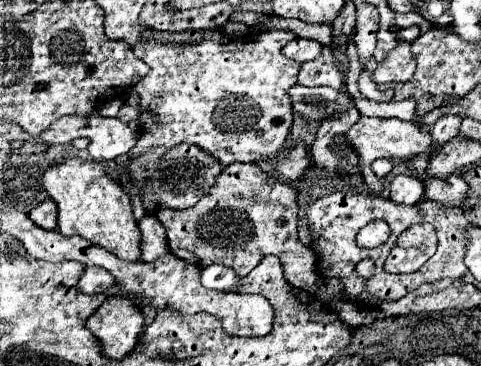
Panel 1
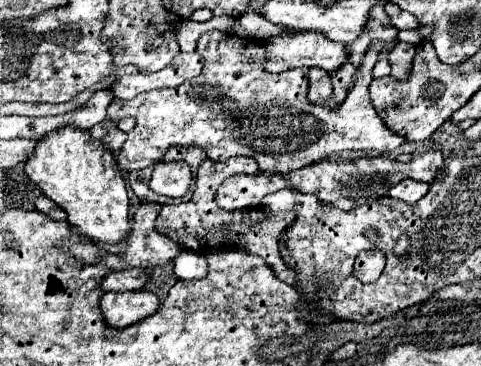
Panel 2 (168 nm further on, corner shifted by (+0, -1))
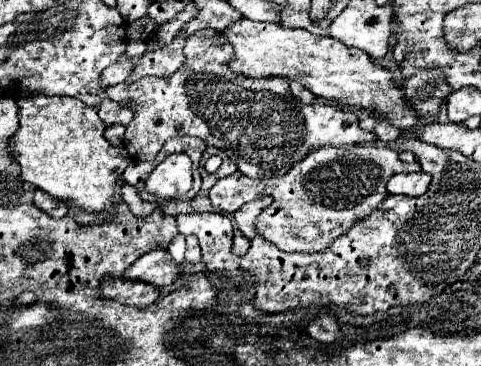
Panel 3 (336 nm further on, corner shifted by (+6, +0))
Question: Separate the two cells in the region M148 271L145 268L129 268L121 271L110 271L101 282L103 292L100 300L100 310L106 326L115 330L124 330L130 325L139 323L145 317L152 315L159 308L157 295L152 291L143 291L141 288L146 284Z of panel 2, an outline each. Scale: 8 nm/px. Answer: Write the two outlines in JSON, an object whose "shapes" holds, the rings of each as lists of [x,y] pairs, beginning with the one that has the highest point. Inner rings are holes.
{"shapes":[[[[129,268],[121,271],[110,271],[101,282],[101,290],[106,292],[124,292],[141,290],[148,279],[148,271],[145,268]]],[[[152,291],[106,292],[100,300],[100,310],[107,327],[124,330],[152,315],[159,304]]]]}

